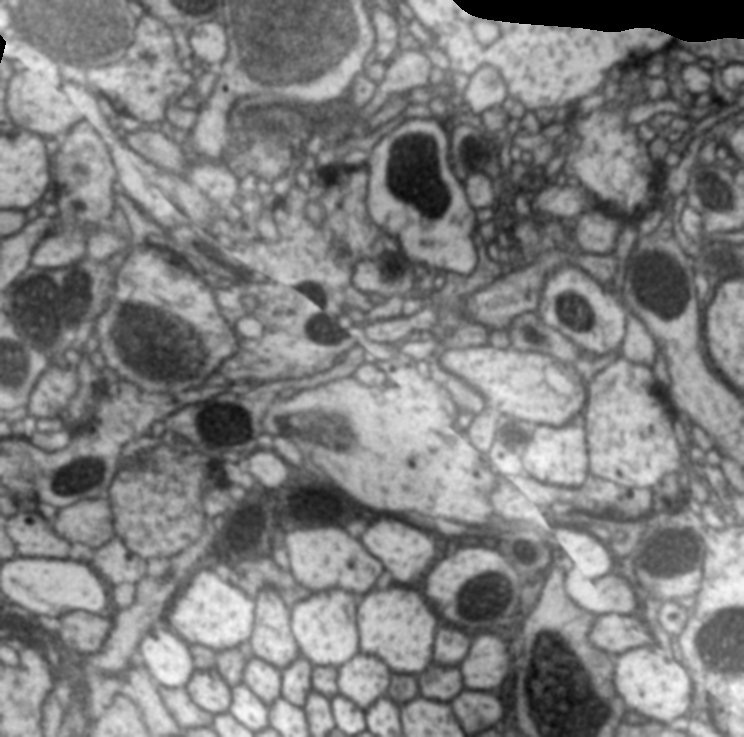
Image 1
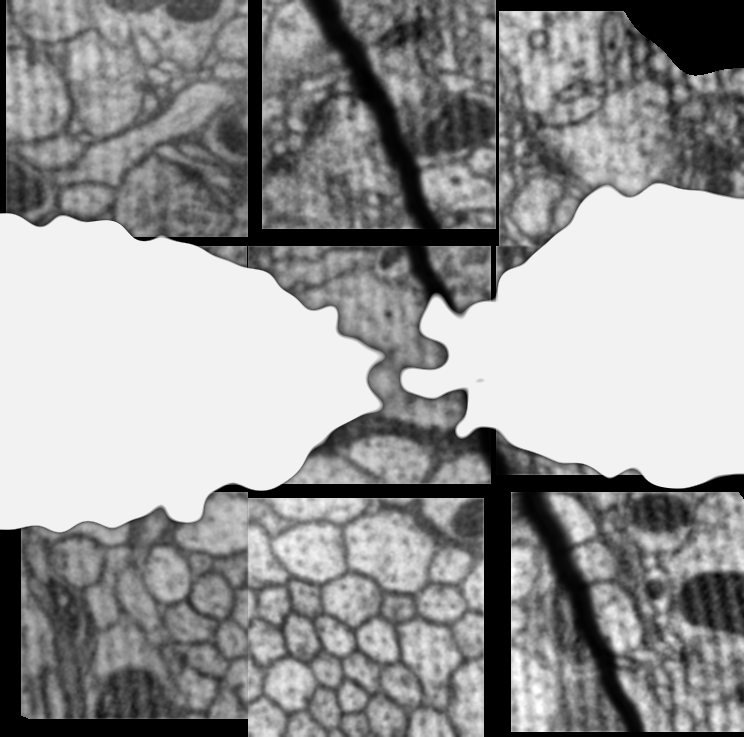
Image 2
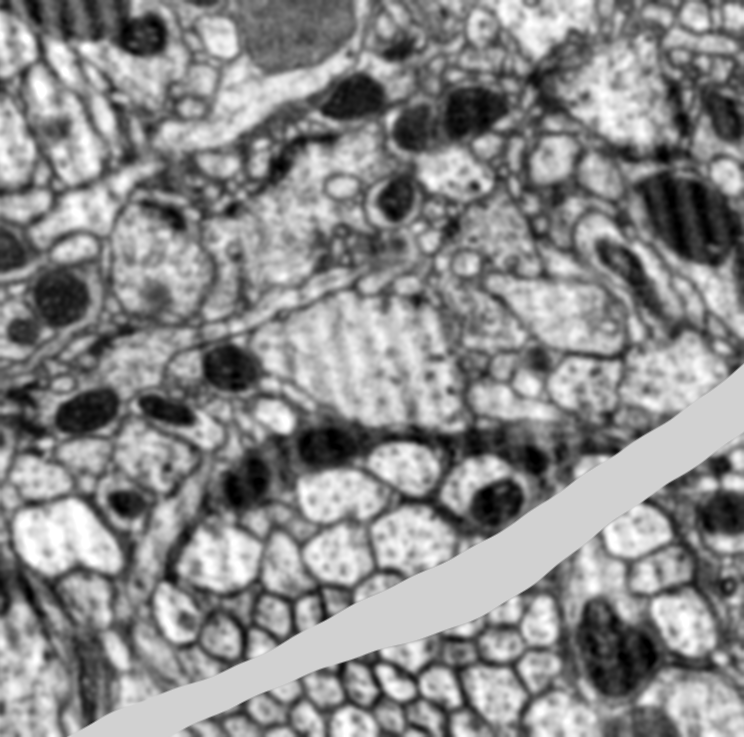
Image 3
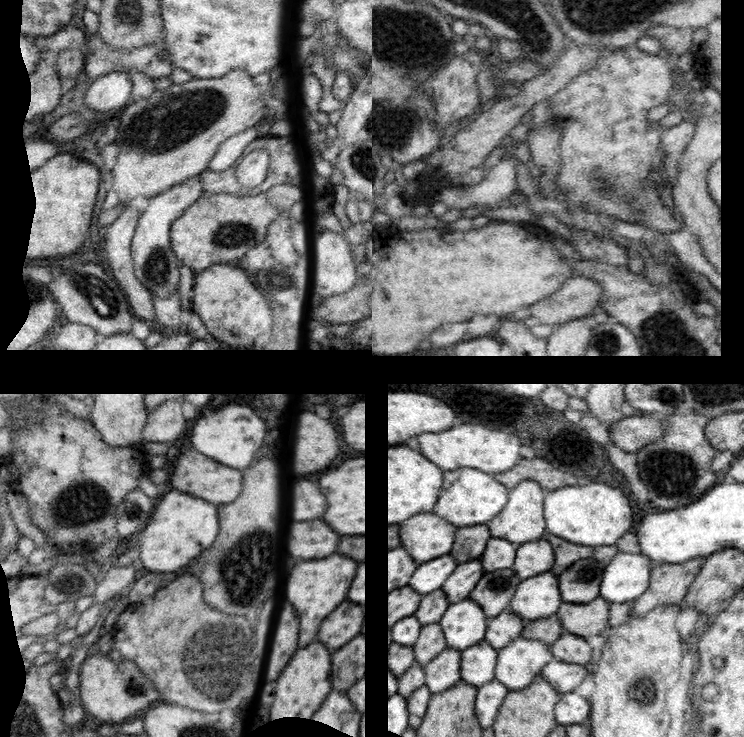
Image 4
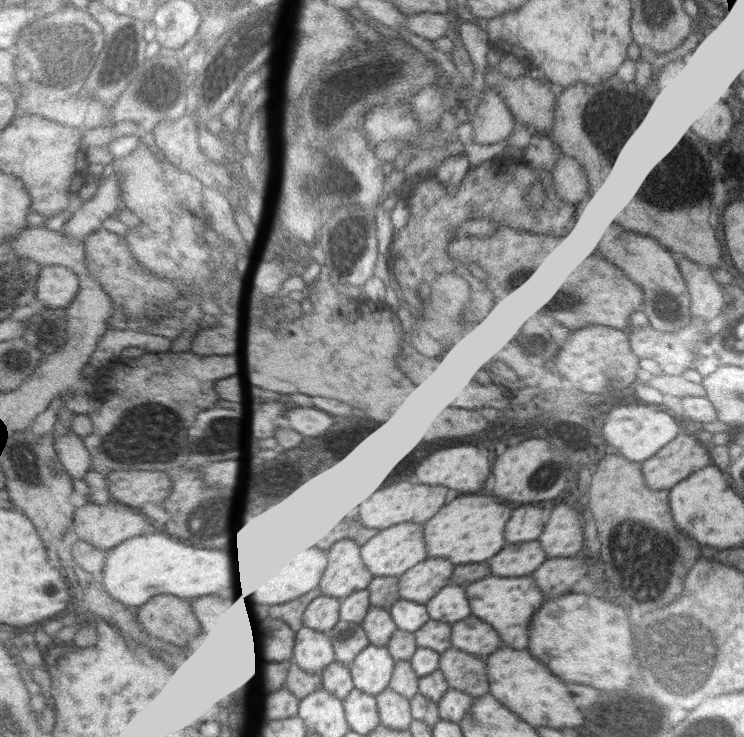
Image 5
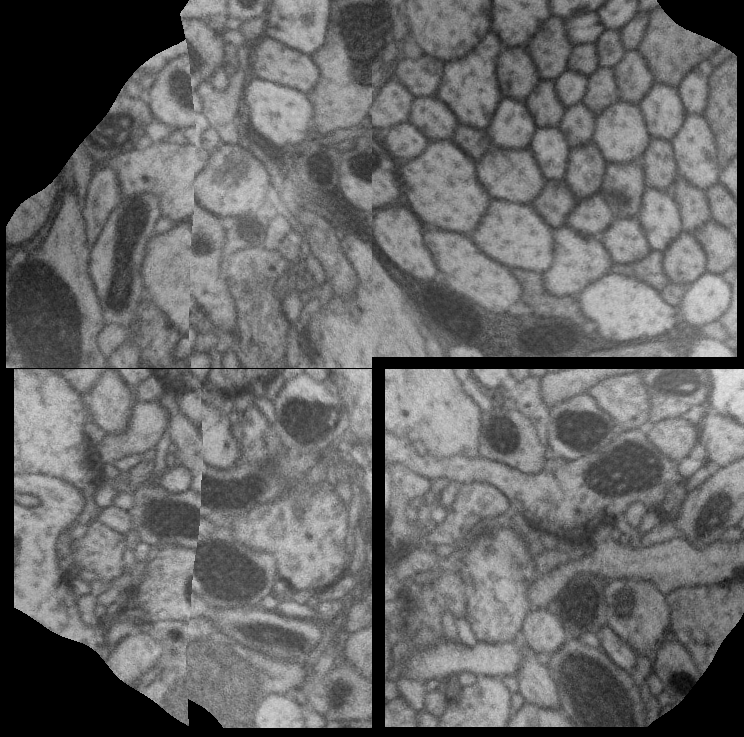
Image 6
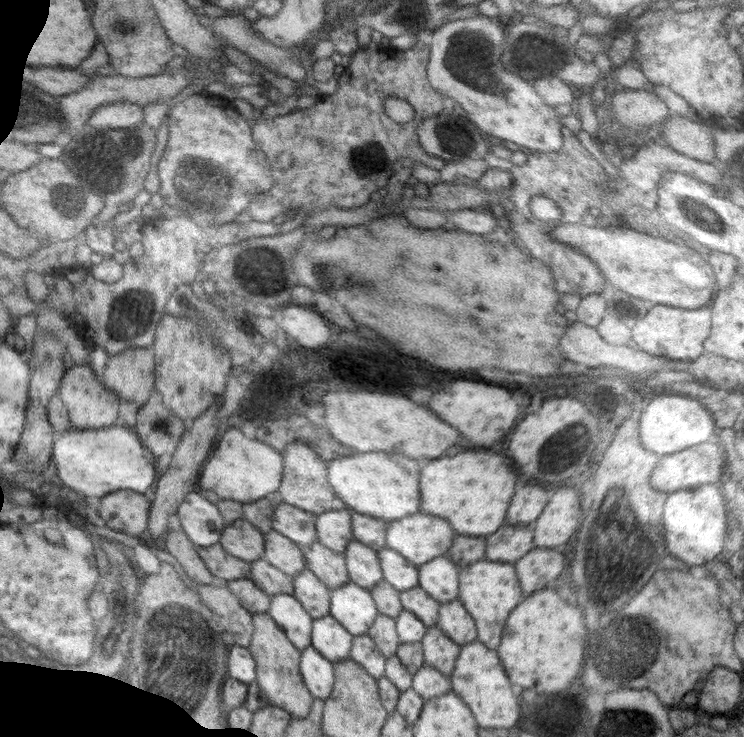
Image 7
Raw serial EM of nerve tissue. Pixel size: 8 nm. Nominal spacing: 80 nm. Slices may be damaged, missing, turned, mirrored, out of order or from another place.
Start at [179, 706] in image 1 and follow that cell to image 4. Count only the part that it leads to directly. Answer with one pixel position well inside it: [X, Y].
[582, 620]

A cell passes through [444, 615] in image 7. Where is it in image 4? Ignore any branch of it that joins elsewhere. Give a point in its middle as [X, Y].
[342, 627]

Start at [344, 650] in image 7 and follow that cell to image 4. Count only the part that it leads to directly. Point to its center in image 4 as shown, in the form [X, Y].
[476, 664]

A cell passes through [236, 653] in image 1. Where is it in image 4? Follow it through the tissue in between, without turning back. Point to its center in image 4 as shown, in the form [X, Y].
[564, 554]

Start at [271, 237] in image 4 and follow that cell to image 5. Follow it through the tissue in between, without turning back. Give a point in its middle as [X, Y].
[420, 250]

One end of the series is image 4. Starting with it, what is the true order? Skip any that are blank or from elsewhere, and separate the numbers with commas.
4, 5, 6, 2, 3, 7, 1

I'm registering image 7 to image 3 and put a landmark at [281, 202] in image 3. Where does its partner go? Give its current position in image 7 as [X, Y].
[342, 114]

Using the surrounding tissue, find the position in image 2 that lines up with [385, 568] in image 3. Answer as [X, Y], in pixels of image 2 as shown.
[358, 570]

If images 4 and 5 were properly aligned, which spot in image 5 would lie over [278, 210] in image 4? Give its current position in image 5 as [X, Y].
[489, 255]

